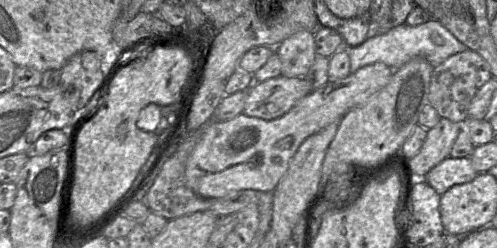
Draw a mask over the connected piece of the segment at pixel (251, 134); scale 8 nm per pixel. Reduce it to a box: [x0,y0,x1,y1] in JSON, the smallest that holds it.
[185,62,394,198]

